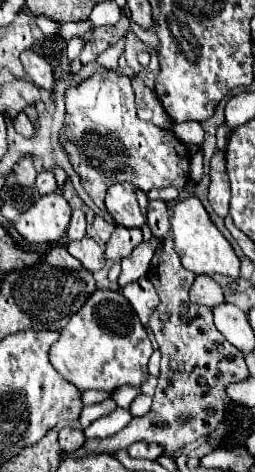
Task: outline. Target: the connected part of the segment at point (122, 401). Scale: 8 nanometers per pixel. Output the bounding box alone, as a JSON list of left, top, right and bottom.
[112,385,141,409]

